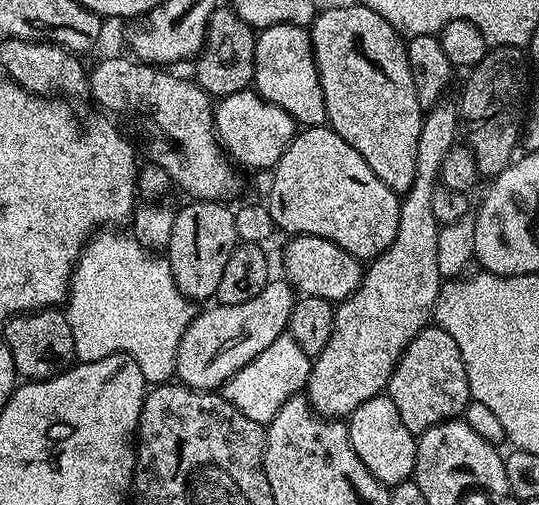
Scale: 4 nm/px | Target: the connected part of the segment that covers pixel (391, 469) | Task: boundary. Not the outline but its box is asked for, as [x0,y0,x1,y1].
[347,394,418,486]

